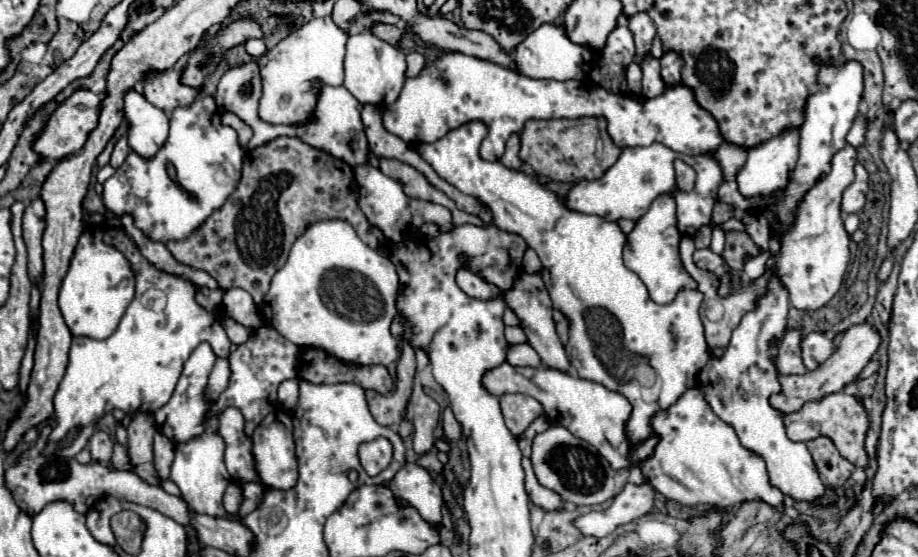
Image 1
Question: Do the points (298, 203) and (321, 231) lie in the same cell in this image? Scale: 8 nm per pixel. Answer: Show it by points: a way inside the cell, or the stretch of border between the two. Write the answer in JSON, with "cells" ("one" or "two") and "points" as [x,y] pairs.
{"cells":"two","points":[[289,254],[294,242],[304,234],[308,226],[321,221],[336,219],[348,222],[348,224],[352,225],[360,240]]}

